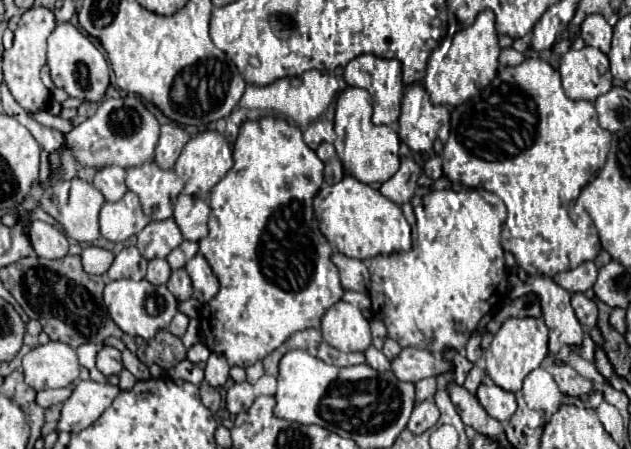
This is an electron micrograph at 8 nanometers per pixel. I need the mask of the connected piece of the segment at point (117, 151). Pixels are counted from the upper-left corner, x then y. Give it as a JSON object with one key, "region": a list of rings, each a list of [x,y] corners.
{"region":[[[127,94],[125,98],[121,98],[121,104],[123,106],[117,106],[117,98],[105,98],[91,118],[65,134],[65,148],[71,150],[81,166],[131,168],[141,166],[153,158],[159,140],[157,118],[143,106],[143,102],[135,94]]]}

